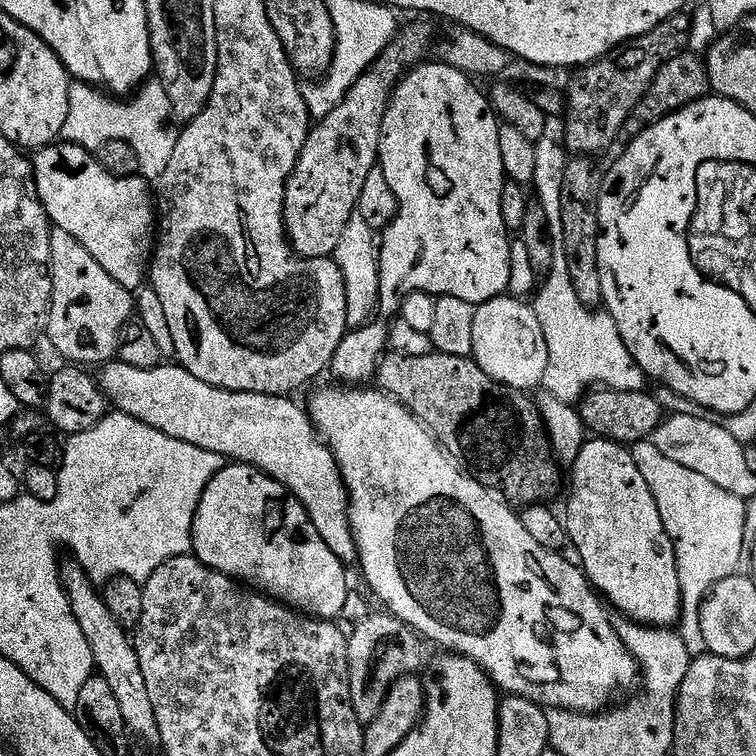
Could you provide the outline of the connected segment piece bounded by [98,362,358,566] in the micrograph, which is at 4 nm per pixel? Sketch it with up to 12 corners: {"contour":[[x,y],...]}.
{"contour":[[109,362],[115,411],[247,464],[357,563],[340,468],[295,399]]}

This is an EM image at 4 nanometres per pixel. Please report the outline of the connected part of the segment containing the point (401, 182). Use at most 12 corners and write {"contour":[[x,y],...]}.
{"contour":[[443,62],[401,79],[378,167],[379,311],[512,282],[501,121]]}

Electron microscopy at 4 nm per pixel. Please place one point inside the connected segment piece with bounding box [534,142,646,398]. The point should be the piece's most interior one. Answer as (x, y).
(585, 350)

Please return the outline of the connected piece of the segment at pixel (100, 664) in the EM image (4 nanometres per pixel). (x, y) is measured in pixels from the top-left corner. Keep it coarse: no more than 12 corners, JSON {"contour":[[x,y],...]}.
{"contour":[[75,558],[60,565],[70,610],[129,733],[159,745],[129,629]]}

